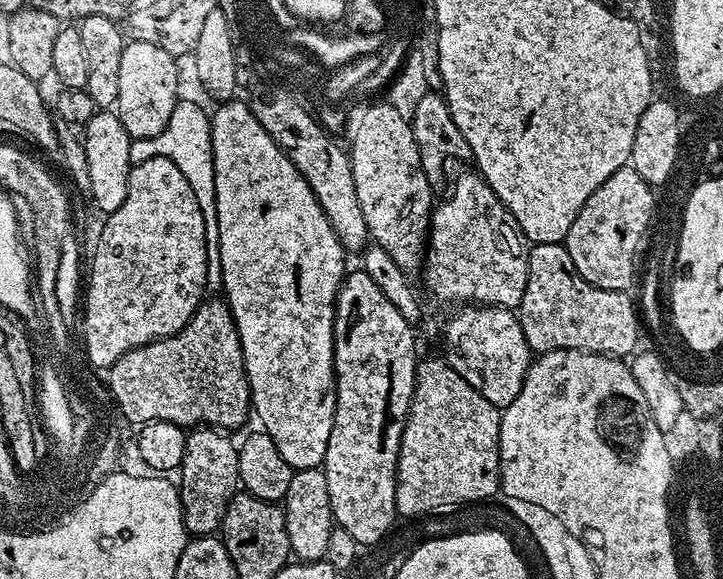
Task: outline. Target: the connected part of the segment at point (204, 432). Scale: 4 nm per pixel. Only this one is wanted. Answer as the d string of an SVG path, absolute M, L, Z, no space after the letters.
M197 426L186 435L186 450L178 469L178 487L186 530L193 537L219 533L232 497L241 487L238 448L231 435L211 426Z

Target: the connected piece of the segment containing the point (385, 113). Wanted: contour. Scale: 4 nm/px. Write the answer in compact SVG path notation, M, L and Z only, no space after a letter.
M387 102L368 104L349 122L348 136L352 139L354 190L358 194L358 206L362 206L362 218L366 218L369 237L404 272L415 274L419 268L421 271L426 260L434 186L422 170L410 120Z

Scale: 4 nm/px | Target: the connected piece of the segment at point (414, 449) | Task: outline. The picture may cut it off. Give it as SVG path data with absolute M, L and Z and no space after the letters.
M439 358L439 359L440 359L440 360L424 360L424 359L421 359L421 360L420 360L420 361L419 361L419 363L417 363L417 366L416 366L416 389L415 389L415 390L414 390L414 394L413 394L413 395L412 395L412 405L411 405L411 406L410 406L410 410L409 410L409 411L408 411L408 417L407 417L407 418L406 418L406 426L405 426L405 427L404 427L404 429L403 429L403 430L402 430L402 442L401 442L401 443L400 443L400 453L399 453L399 454L398 454L398 462L397 462L397 463L396 463L396 510L397 510L397 513L399 513L399 515L400 515L400 516L401 516L401 517L404 517L404 516L420 516L420 517L419 517L419 518L424 518L424 517L427 517L427 516L428 516L428 515L429 515L429 514L436 514L436 513L439 513L439 512L440 512L440 511L441 511L441 510L452 510L452 509L455 509L455 508L456 508L456 507L457 507L457 506L472 506L472 505L475 505L475 504L476 504L476 503L477 503L477 502L482 502L482 501L478 501L478 500L488 500L488 499L490 499L490 498L491 498L491 496L492 496L492 495L494 495L494 494L495 494L495 492L497 492L497 493L499 493L499 492L500 492L500 491L501 491L501 486L500 486L500 413L501 413L501 409L499 409L499 408L495 408L495 407L494 407L494 406L493 406L493 405L492 405L492 404L491 404L491 403L490 403L490 402L486 402L486 398L482 398L482 394L478 394L478 390L474 390L474 386L470 386L470 382L466 382L466 378L462 378L462 374L458 374L458 370L454 370L454 369L453 369L453 368L452 368L452 367L450 367L450 366L449 366L449 364L448 364L448 361L447 361L447 359L444 359L444 358Z

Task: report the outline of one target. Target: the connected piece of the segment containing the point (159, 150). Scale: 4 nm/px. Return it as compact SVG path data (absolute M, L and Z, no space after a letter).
M181 99L174 106L174 114L170 114L170 122L158 134L150 138L133 140L130 146L130 162L141 164L150 158L161 156L170 158L186 182L190 182L190 190L194 190L194 198L198 198L198 206L202 210L202 218L206 226L206 258L209 269L220 267L220 235L216 221L216 195L214 194L214 162L212 161L212 121L209 113L203 112L196 104Z

